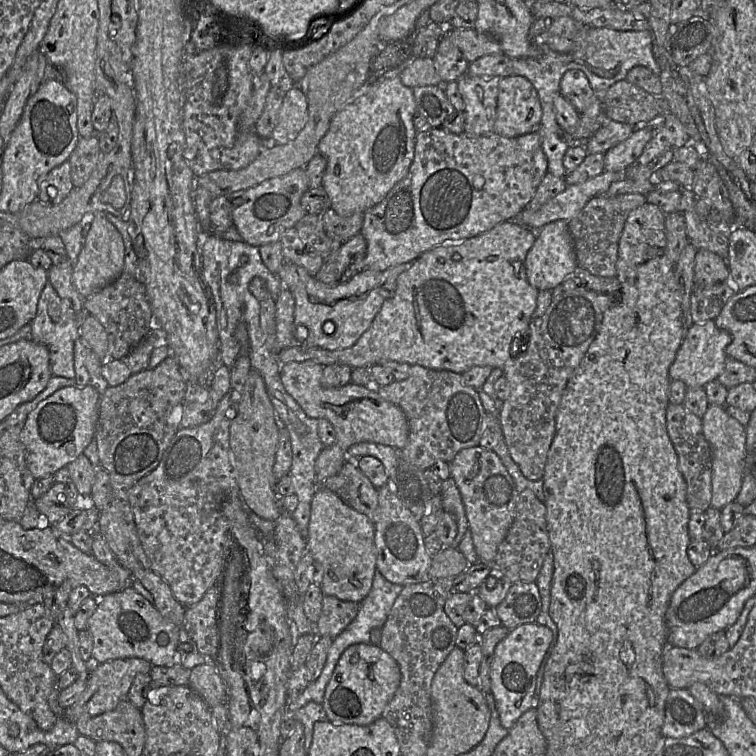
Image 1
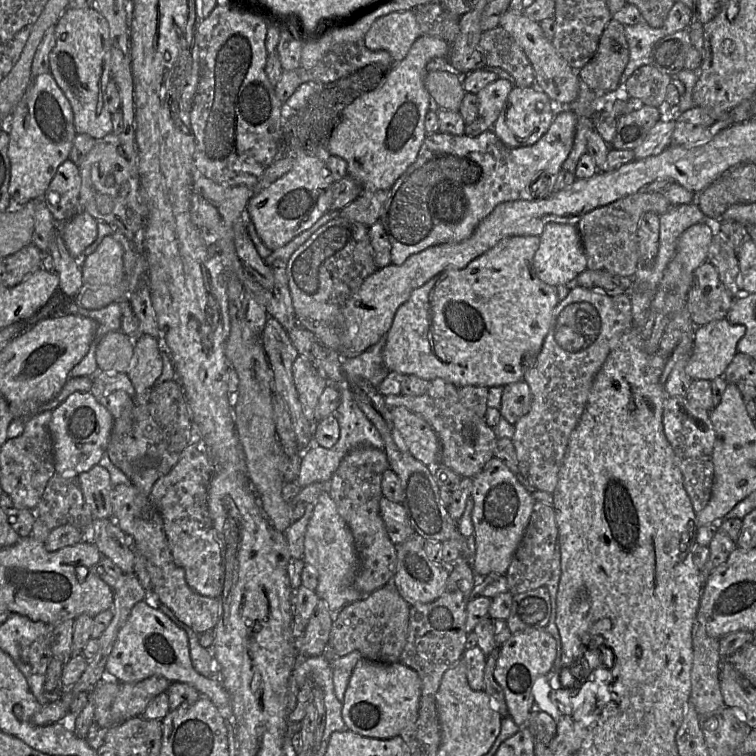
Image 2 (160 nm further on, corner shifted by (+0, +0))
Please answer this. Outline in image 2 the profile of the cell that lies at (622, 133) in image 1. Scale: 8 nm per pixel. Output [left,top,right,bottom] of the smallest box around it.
[611,105,660,150]

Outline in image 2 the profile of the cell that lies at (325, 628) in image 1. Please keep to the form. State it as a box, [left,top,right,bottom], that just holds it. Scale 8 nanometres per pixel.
[331,580,410,663]

